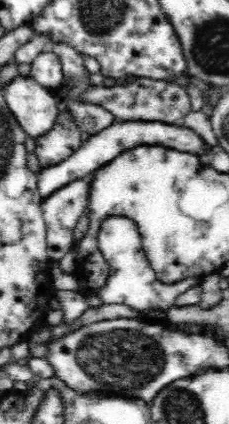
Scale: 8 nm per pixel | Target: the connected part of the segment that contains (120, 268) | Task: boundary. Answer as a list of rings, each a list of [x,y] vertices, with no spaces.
[[[108,217],[99,228],[97,240],[100,251],[109,263],[110,271],[104,287],[94,289],[88,294],[100,298],[103,304],[128,305],[134,309],[170,309],[170,305],[175,305],[174,301],[178,295],[184,293],[186,289],[197,286],[203,279],[202,276],[188,277],[170,285],[160,283],[154,277],[155,273],[150,269],[150,264],[142,252],[138,227],[130,219]]]

